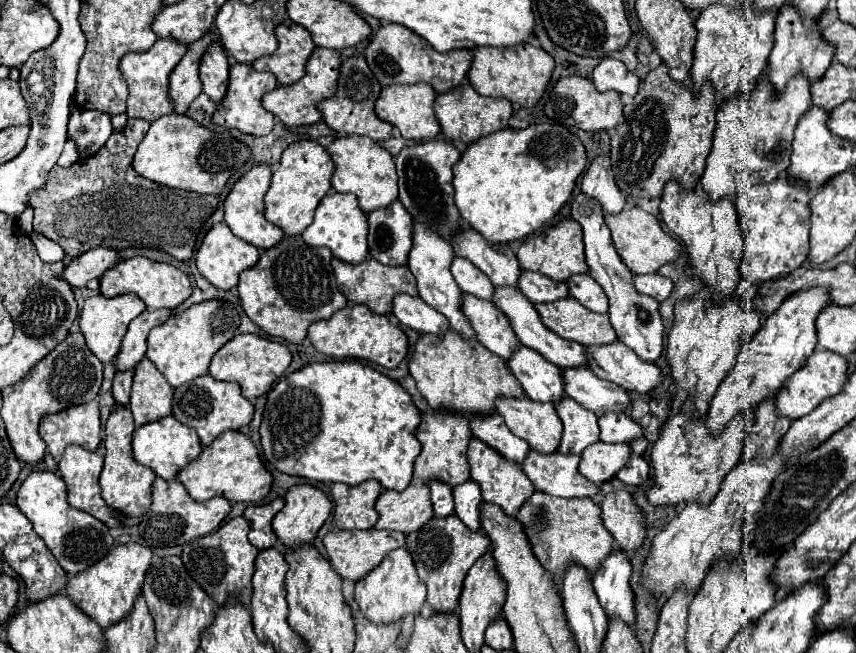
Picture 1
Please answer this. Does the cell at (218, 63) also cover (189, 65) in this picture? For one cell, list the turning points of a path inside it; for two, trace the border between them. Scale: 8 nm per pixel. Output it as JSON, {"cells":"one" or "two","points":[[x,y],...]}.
{"cells":"two","points":[[202,91],[203,82],[201,81],[201,76],[199,75],[200,62],[203,60],[204,54],[207,52],[207,49],[212,44],[221,45]]}

